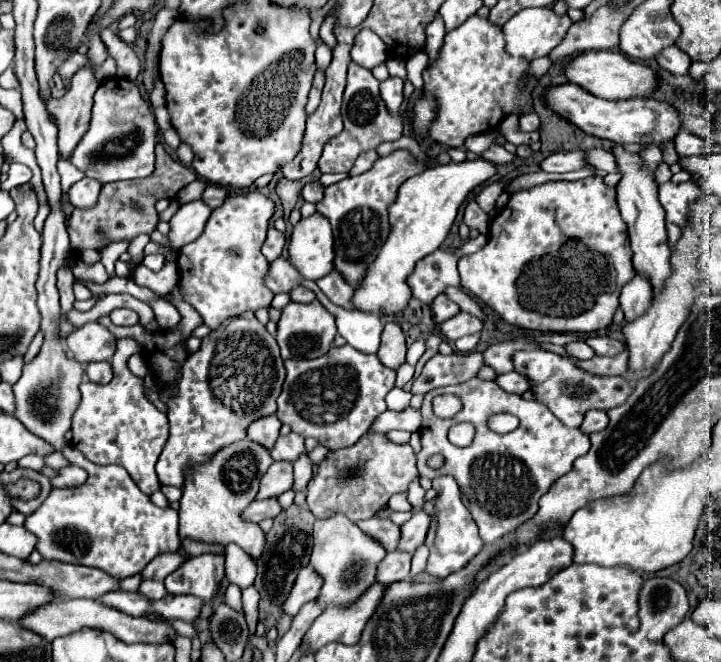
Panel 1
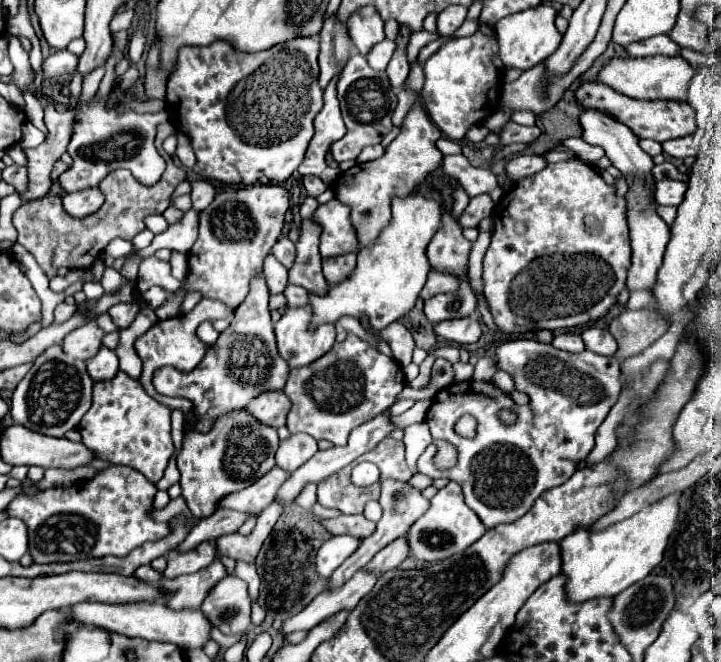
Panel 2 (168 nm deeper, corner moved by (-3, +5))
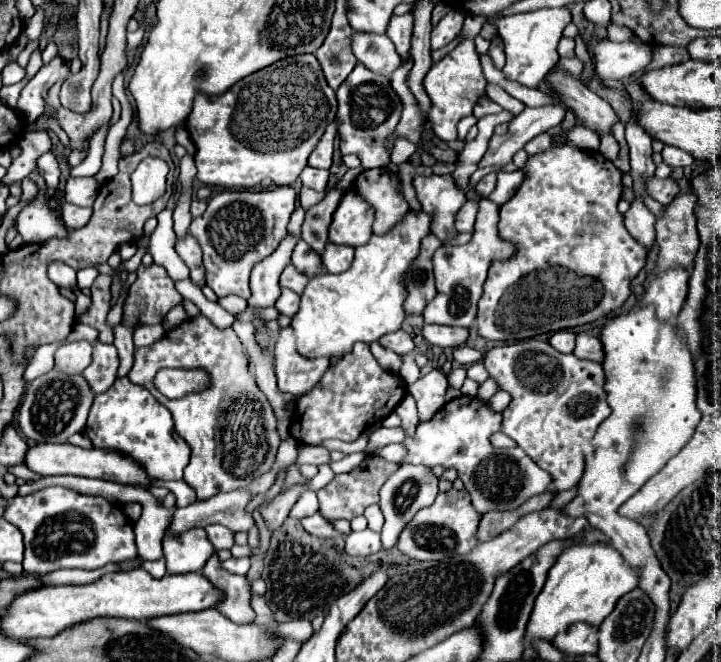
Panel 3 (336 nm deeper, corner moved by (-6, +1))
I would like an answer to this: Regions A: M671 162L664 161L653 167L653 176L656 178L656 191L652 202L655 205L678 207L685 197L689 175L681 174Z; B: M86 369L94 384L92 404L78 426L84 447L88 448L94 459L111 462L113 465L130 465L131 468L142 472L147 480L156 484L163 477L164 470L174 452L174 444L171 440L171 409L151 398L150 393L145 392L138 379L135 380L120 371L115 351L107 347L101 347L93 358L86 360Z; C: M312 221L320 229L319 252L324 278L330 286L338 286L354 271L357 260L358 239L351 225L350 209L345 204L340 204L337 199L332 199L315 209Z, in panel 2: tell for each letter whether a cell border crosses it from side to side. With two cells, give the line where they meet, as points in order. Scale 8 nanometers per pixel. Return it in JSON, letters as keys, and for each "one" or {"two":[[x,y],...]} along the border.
{"A":{"two":[[656,181],[670,178],[679,179],[687,183]]},"B":{"two":[[120,371],[110,379],[94,382]]},"C":{"two":[[356,253],[351,251],[343,255],[322,259]]}}

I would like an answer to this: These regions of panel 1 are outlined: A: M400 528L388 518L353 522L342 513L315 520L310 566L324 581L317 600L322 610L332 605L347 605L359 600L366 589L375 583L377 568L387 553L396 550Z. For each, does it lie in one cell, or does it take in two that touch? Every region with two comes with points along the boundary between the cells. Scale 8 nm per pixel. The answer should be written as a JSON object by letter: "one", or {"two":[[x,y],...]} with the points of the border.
{"A":{"two":[[355,522],[360,529],[371,536],[387,552]]}}

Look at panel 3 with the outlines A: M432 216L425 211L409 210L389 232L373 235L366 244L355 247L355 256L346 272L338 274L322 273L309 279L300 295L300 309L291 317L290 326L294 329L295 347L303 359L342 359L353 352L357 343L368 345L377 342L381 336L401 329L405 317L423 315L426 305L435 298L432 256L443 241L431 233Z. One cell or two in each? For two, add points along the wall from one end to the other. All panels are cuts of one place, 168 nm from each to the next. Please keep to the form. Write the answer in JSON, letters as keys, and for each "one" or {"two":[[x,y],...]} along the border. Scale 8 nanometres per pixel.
{"A":{"two":[[430,233],[420,241],[418,253],[402,276],[406,292],[402,310],[406,316]]}}

